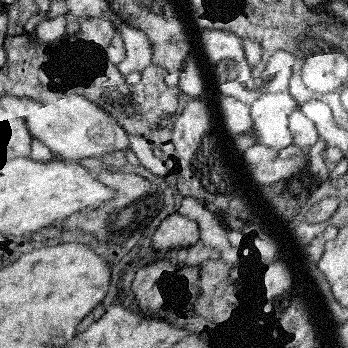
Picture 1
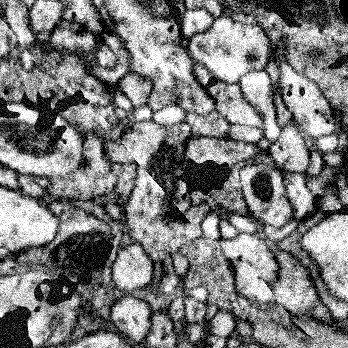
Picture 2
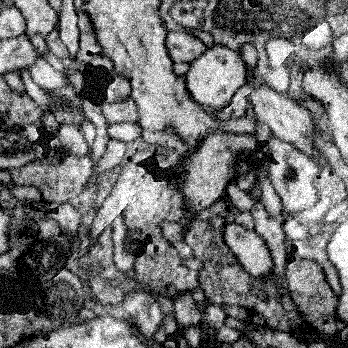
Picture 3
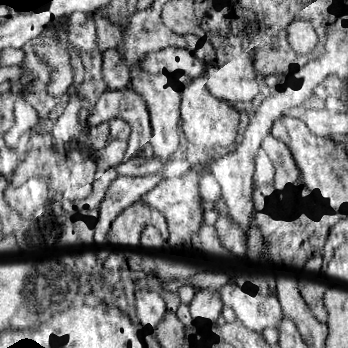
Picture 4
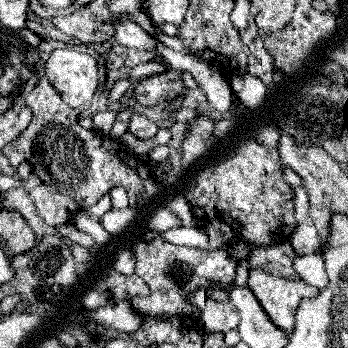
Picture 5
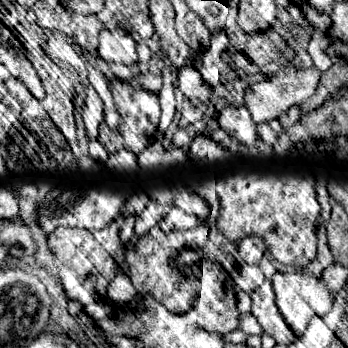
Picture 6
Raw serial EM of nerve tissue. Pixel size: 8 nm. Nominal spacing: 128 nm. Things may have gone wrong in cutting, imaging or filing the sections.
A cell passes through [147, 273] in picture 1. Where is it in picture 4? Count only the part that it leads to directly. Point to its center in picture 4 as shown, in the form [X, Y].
[150, 308]

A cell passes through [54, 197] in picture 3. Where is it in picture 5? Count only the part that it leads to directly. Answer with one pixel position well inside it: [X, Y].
[62, 154]

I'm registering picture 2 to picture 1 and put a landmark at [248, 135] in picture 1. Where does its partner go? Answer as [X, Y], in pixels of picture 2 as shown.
[240, 117]

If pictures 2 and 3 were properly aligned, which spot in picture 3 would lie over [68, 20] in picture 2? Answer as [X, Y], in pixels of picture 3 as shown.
[62, 42]

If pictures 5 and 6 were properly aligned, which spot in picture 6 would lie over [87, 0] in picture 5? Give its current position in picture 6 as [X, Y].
[74, 7]

